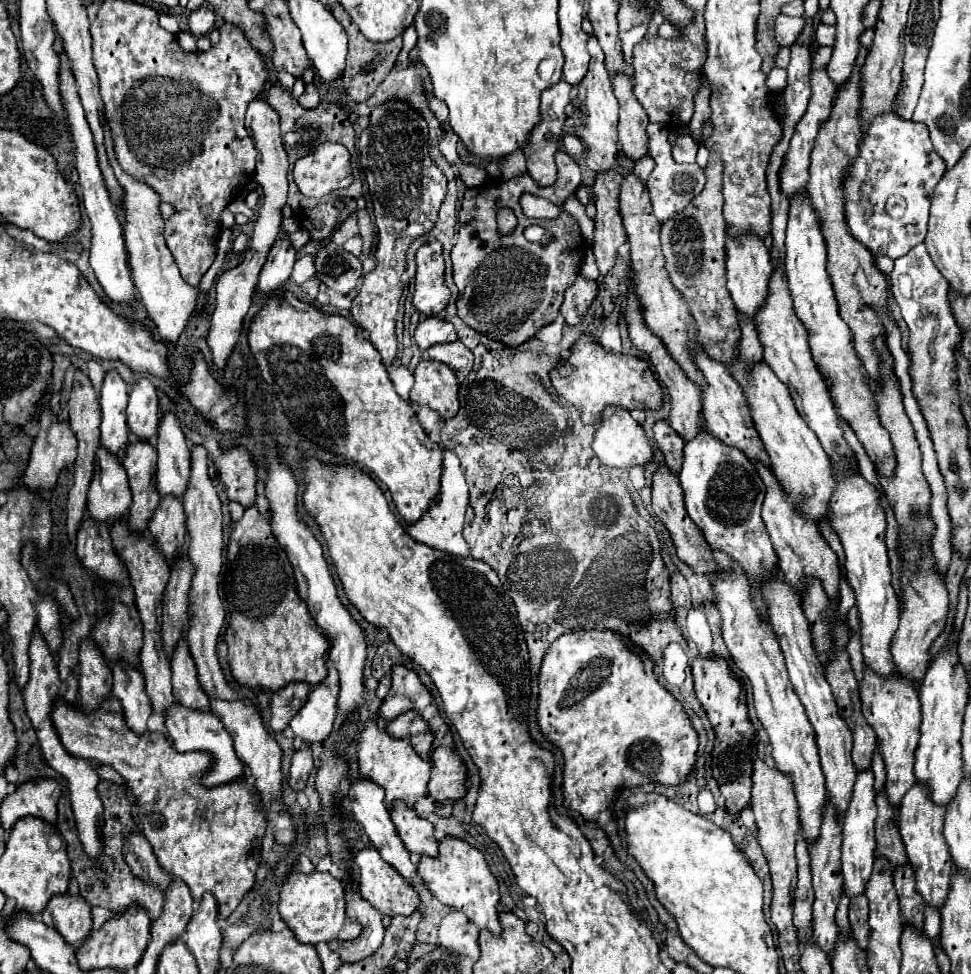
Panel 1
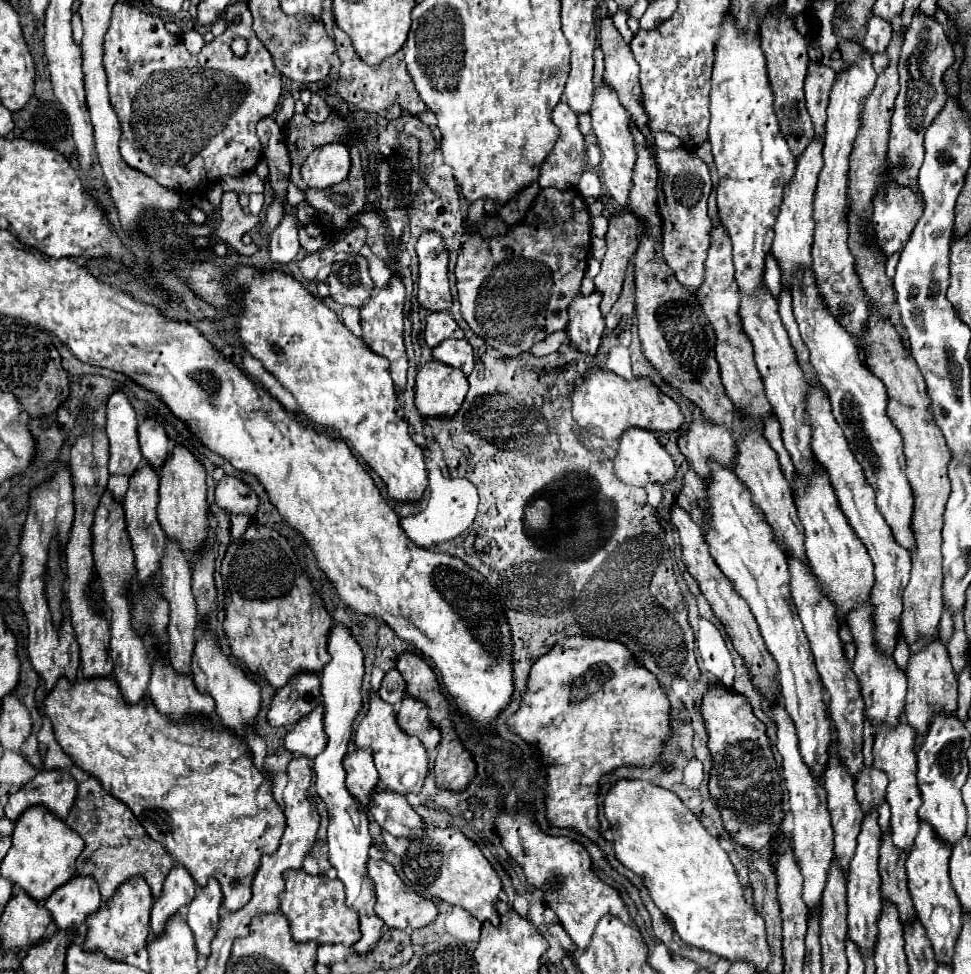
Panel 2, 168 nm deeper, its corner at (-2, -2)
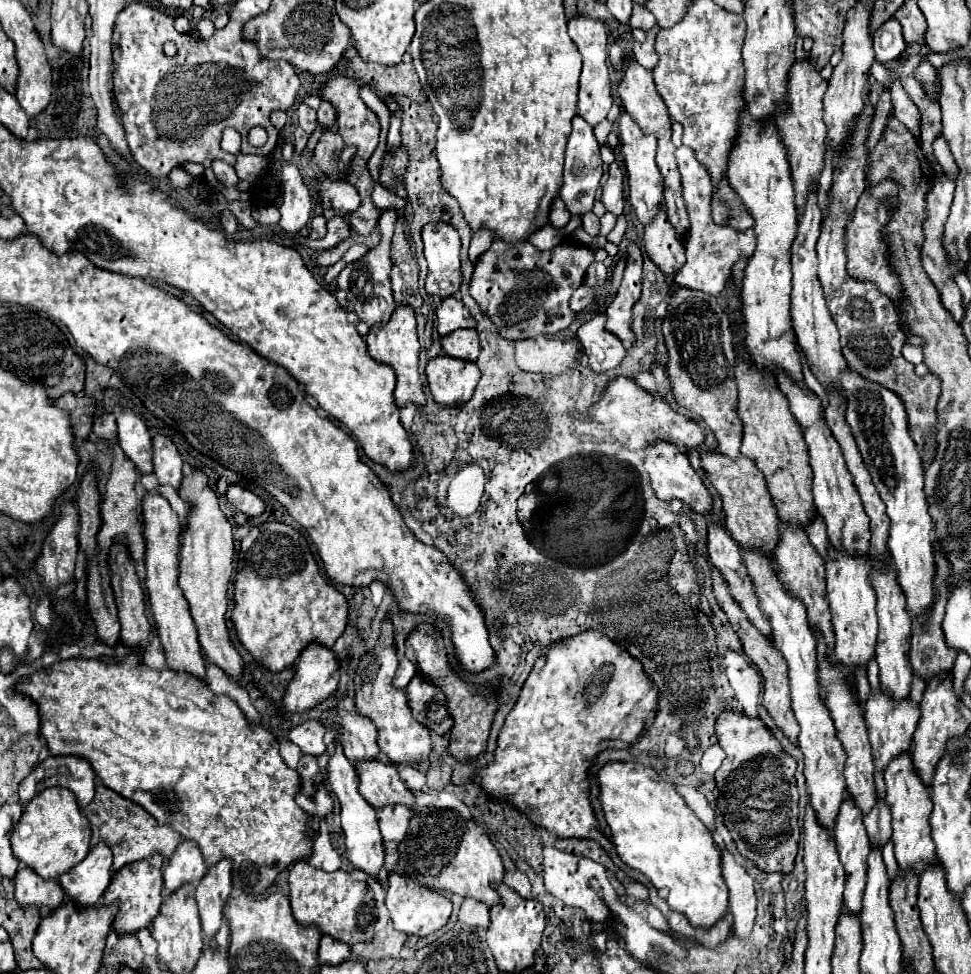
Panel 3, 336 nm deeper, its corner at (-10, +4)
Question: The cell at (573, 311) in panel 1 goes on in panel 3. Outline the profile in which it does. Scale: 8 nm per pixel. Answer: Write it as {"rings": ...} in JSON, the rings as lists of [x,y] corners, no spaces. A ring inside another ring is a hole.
{"rings":[[[593,314],[577,330],[577,338],[589,356],[589,366],[595,372],[607,372],[621,364],[625,356],[623,342],[605,328],[605,314]]]}

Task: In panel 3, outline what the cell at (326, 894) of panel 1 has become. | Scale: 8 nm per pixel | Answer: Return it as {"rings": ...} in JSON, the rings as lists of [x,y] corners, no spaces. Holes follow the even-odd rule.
{"rings":[[[299,860],[289,872],[289,898],[293,916],[301,926],[317,926],[323,934],[345,944],[367,942],[373,938],[375,928],[375,898],[367,882],[357,882],[351,874],[323,872]]]}

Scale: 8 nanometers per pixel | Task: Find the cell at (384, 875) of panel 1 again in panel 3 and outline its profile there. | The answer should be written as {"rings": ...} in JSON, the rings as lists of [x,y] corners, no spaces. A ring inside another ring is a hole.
{"rings":[[[389,872],[389,888],[387,888],[387,898],[385,898],[389,916],[393,920],[395,930],[405,932],[405,934],[415,934],[415,936],[429,936],[443,928],[449,920],[451,914],[451,900],[445,898],[437,890],[429,890],[425,886],[419,886],[417,882],[411,882],[409,878],[403,878],[395,872]]]}

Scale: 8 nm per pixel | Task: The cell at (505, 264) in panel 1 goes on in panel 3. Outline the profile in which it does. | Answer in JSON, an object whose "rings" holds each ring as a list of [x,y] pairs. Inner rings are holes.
{"rings":[[[571,238],[559,246],[541,252],[529,242],[507,246],[507,242],[493,242],[487,252],[479,256],[469,282],[469,294],[475,298],[483,314],[495,322],[499,336],[505,340],[523,340],[535,336],[553,336],[575,320],[569,310],[571,294],[581,286],[587,266],[593,262],[593,252]],[[505,290],[511,290],[505,294]]]}

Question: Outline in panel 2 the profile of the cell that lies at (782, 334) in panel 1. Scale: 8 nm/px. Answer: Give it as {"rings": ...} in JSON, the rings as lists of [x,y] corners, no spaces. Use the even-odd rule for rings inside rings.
{"rings":[[[809,388],[809,412],[811,416],[811,430],[813,430],[813,448],[815,456],[819,456],[819,462],[827,468],[831,486],[835,488],[835,496],[839,502],[839,508],[843,510],[847,522],[859,536],[859,540],[865,544],[867,554],[871,556],[875,564],[875,586],[871,592],[871,606],[873,606],[873,624],[875,624],[875,646],[891,656],[895,652],[897,636],[899,636],[899,618],[903,612],[901,596],[909,582],[909,570],[911,570],[911,556],[907,550],[899,548],[891,536],[891,528],[883,520],[881,512],[875,506],[875,490],[867,484],[863,470],[859,468],[859,462],[851,456],[851,450],[847,448],[847,440],[835,422],[829,406],[829,398],[821,388]]]}

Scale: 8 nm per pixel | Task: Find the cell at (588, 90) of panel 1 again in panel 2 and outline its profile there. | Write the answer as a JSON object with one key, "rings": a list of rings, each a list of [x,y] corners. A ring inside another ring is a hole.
{"rings":[[[605,82],[601,88],[595,90],[595,104],[591,106],[591,118],[593,118],[593,132],[597,138],[597,146],[601,148],[601,154],[603,154],[603,160],[599,164],[599,176],[603,184],[607,186],[607,190],[611,192],[611,196],[617,200],[617,204],[625,208],[629,200],[631,184],[633,184],[633,166],[637,160],[637,152],[635,152],[633,134],[631,134],[631,116],[621,106],[615,92],[607,88]]]}

